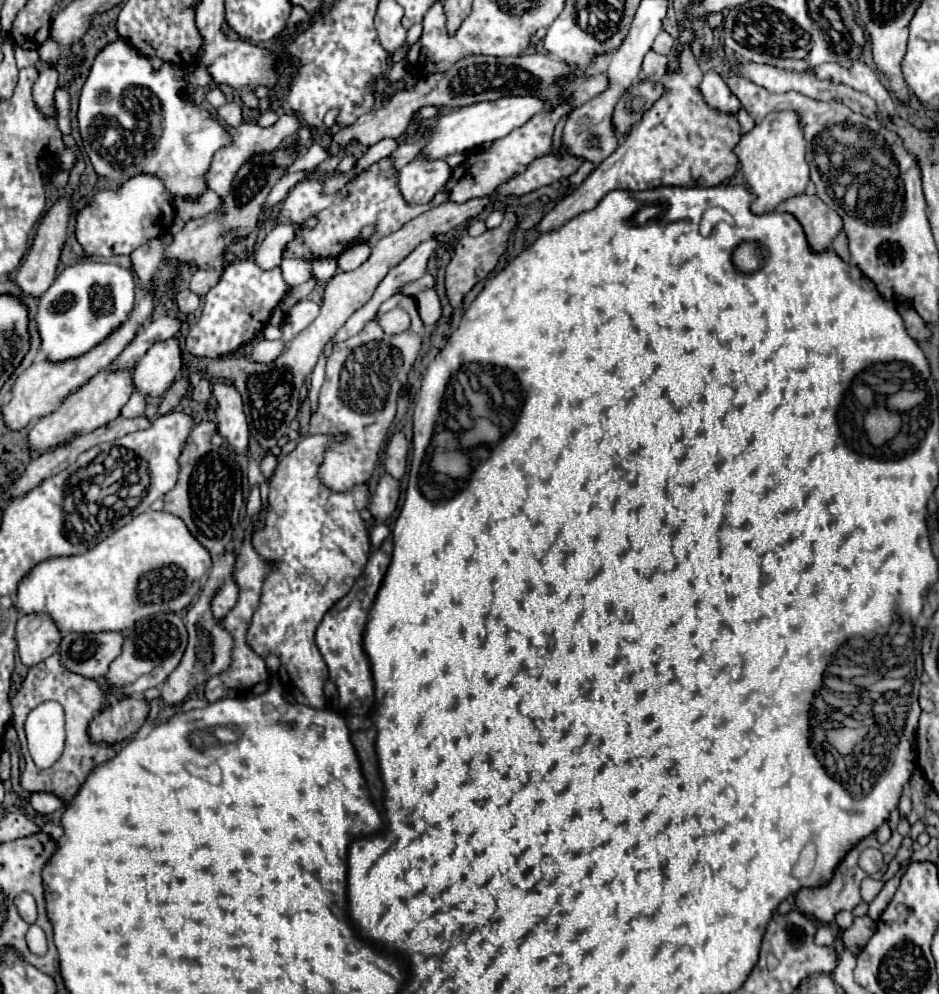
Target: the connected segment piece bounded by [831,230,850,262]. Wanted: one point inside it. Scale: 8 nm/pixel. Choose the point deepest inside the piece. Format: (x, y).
(840, 246)

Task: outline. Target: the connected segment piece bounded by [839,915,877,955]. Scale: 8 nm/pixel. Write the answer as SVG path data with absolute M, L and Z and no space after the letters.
M867 915L855 917L853 925L847 931L843 931L839 939L841 939L845 949L849 949L853 955L859 955L865 949L871 935L875 933L875 929L877 929L877 923L873 919L869 919Z

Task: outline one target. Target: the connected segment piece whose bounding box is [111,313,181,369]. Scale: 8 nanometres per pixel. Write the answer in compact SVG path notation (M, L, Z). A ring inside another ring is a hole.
M169 313L153 319L147 327L143 327L137 337L131 341L131 345L127 345L127 349L111 363L111 369L119 369L119 367L135 367L137 361L147 353L147 349L157 343L157 341L165 341L173 335L177 335L181 329L181 321L177 317L171 317Z

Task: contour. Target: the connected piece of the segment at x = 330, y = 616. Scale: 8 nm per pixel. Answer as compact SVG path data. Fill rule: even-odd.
M381 549L375 551L369 557L367 567L365 567L363 575L357 579L357 583L353 585L353 589L327 611L327 615L323 617L323 621L317 629L317 637L315 637L317 647L319 647L323 659L329 667L329 677L333 679L333 683L339 689L341 707L349 715L367 715L373 707L373 701L375 701L371 665L369 665L369 659L363 651L363 635L365 635L369 611L373 607L373 601L377 597L381 581L389 569L389 563L391 563L389 557Z

